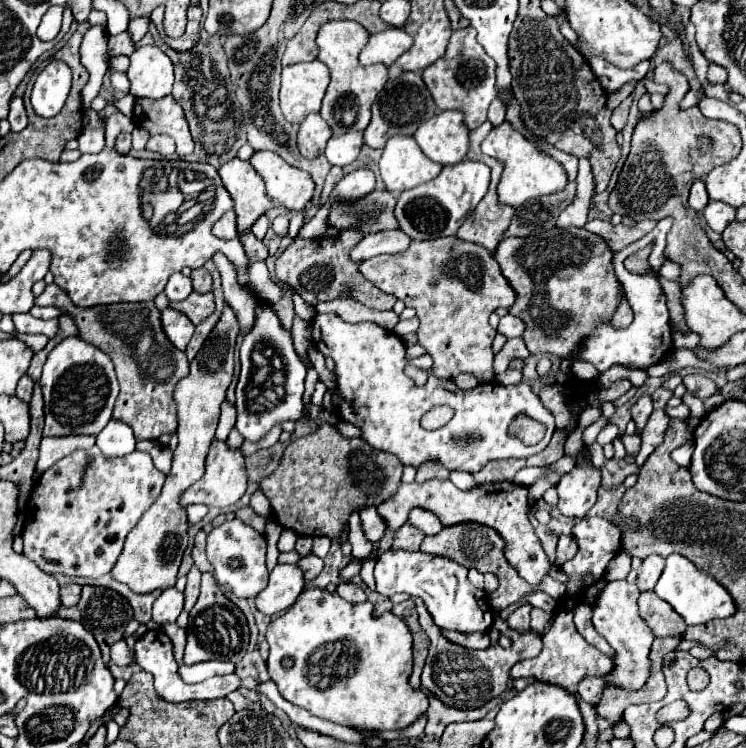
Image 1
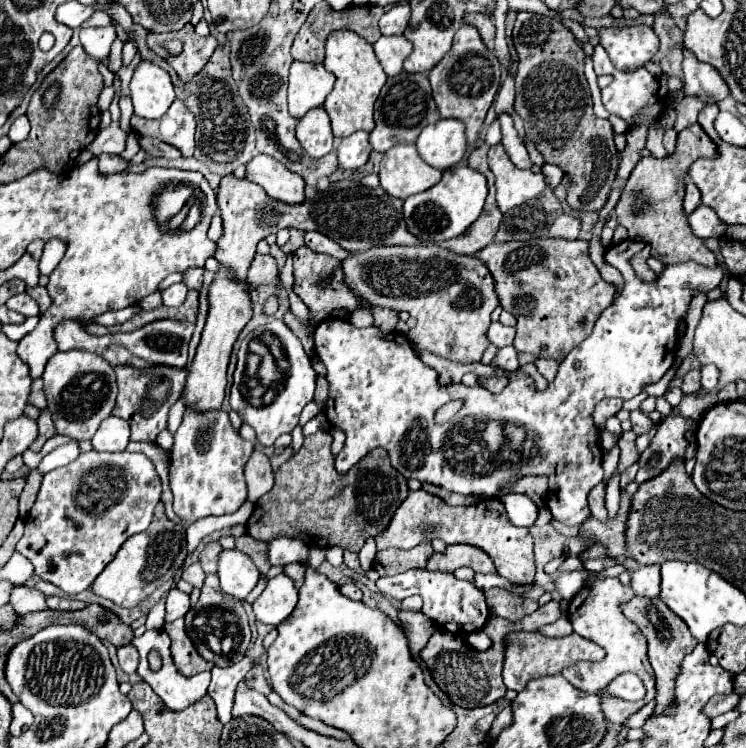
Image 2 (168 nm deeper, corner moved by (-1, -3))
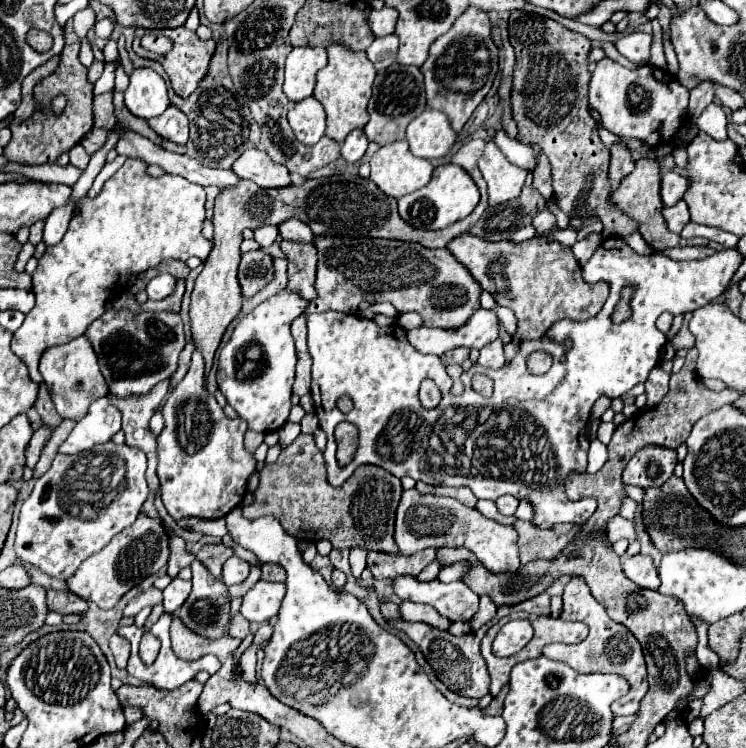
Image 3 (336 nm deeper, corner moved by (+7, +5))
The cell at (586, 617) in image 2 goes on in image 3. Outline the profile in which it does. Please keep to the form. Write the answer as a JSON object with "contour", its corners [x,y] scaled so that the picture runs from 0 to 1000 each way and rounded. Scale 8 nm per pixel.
{"contour":[[[767,771],[756,790],[756,814],[751,822],[756,830],[783,830],[791,838],[791,849],[775,860],[775,862],[732,862],[729,873],[737,881],[748,881],[761,886],[775,900],[826,900],[842,908],[845,924],[842,929],[831,932],[820,940],[823,956],[850,956],[858,948],[858,937],[869,924],[869,908],[866,908],[866,886],[861,876],[861,865],[853,857],[853,852],[831,833],[820,830],[812,822],[812,814],[794,798],[788,782],[777,771]]]}

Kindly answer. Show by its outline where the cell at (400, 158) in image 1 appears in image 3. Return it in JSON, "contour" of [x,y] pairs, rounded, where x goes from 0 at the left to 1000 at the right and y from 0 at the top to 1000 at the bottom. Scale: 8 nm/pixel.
{"contour":[[[528,189],[509,197],[496,213],[496,242],[520,263],[536,266],[539,261],[566,253],[579,234],[579,221],[571,213],[555,210],[544,189]]]}

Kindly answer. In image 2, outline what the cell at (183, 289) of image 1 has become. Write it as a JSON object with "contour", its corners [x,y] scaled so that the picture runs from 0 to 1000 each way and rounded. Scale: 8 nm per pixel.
{"contour":[[[247,378],[228,381],[225,386],[217,389],[220,408],[225,408],[225,410],[241,410],[247,405],[247,400],[249,400],[249,392],[252,392],[252,384],[247,384]]]}

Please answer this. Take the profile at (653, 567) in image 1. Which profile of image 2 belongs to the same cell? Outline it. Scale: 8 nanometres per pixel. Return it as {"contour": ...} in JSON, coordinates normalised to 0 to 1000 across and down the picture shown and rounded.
{"contour":[[[863,755],[847,766],[847,787],[861,798],[882,798],[885,793],[885,755]]]}

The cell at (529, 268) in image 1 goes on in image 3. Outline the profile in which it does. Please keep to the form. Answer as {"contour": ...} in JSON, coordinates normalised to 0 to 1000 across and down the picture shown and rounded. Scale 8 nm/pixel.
{"contour":[[[625,311],[606,320],[598,333],[630,362],[646,386],[660,392],[670,410],[689,416],[694,440],[686,456],[692,459],[700,453],[724,453],[748,426],[786,429],[796,424],[815,400],[815,381],[783,378],[780,360],[769,346],[767,333],[732,317],[716,317],[689,328],[684,322],[654,325]]]}

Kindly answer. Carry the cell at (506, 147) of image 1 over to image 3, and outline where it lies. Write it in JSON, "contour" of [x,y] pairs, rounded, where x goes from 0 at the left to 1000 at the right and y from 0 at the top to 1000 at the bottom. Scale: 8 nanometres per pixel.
{"contour":[[[657,189],[641,218],[649,242],[654,245],[657,274],[670,274],[676,269],[692,266],[705,242],[705,229],[681,218],[678,207]]]}

